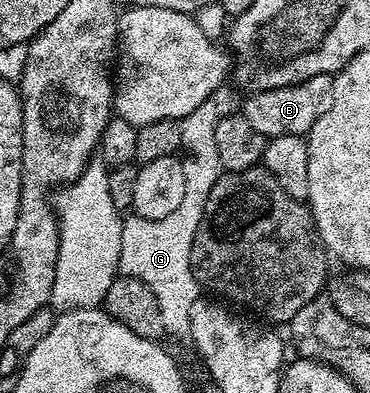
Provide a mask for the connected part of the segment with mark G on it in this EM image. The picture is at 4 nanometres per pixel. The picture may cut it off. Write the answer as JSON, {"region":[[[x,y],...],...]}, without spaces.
{"region":[[[213,99],[205,101],[180,121],[181,161],[186,191],[179,209],[161,220],[143,219],[132,214],[124,220],[122,227],[118,272],[125,277],[137,278],[151,287],[159,299],[159,311],[163,311],[163,319],[170,330],[188,330],[191,303],[201,296],[200,285],[191,268],[191,247],[205,217],[211,189],[224,172],[215,144],[215,129],[221,116],[221,110],[215,102]]]}

